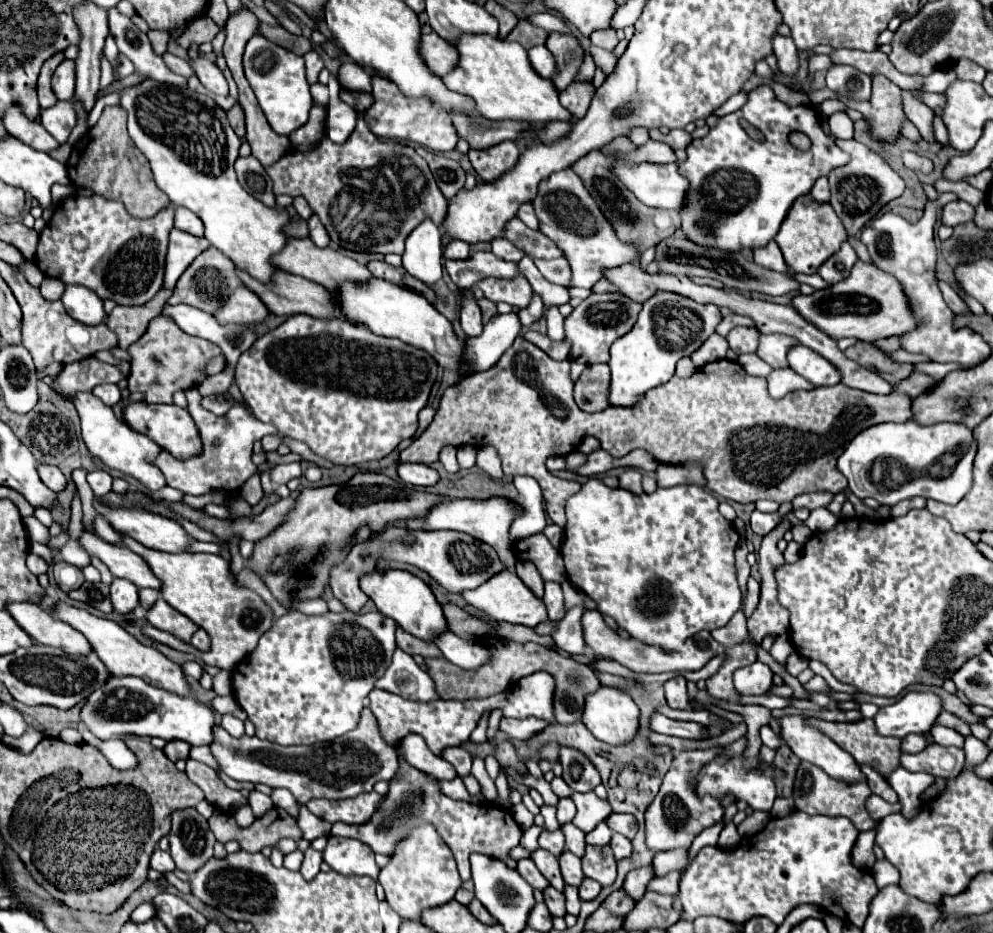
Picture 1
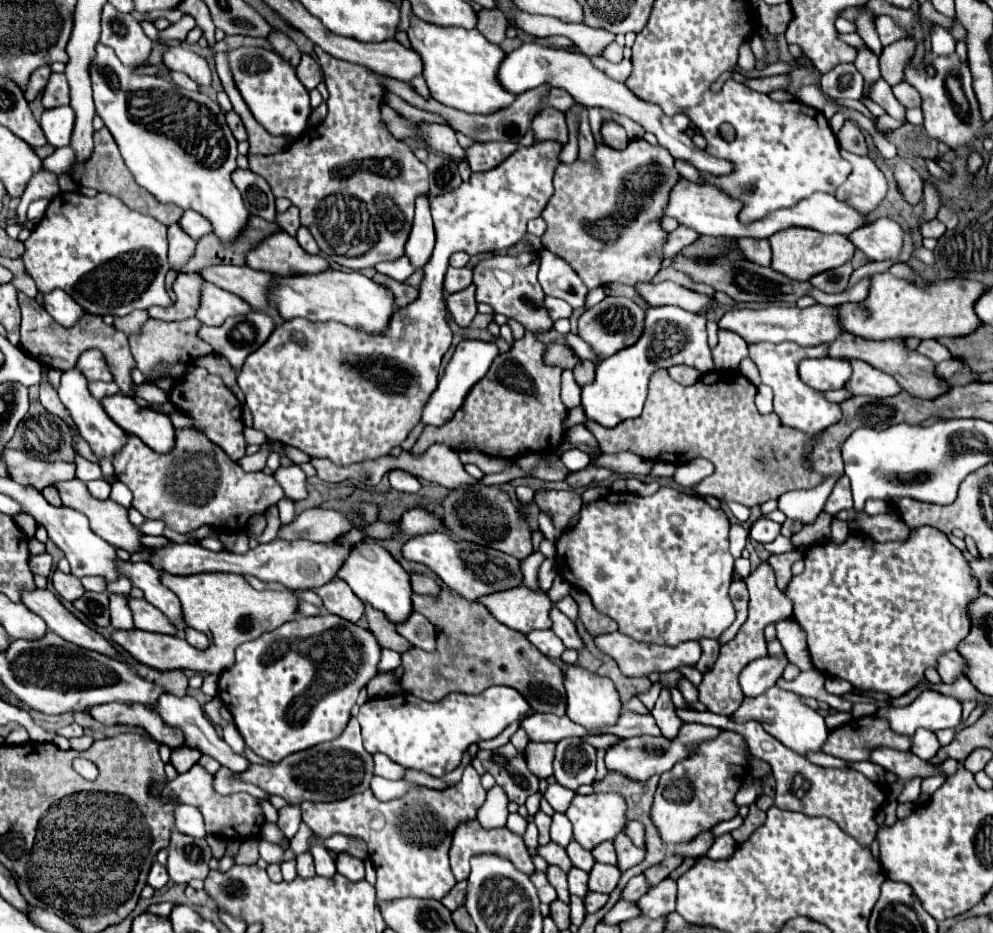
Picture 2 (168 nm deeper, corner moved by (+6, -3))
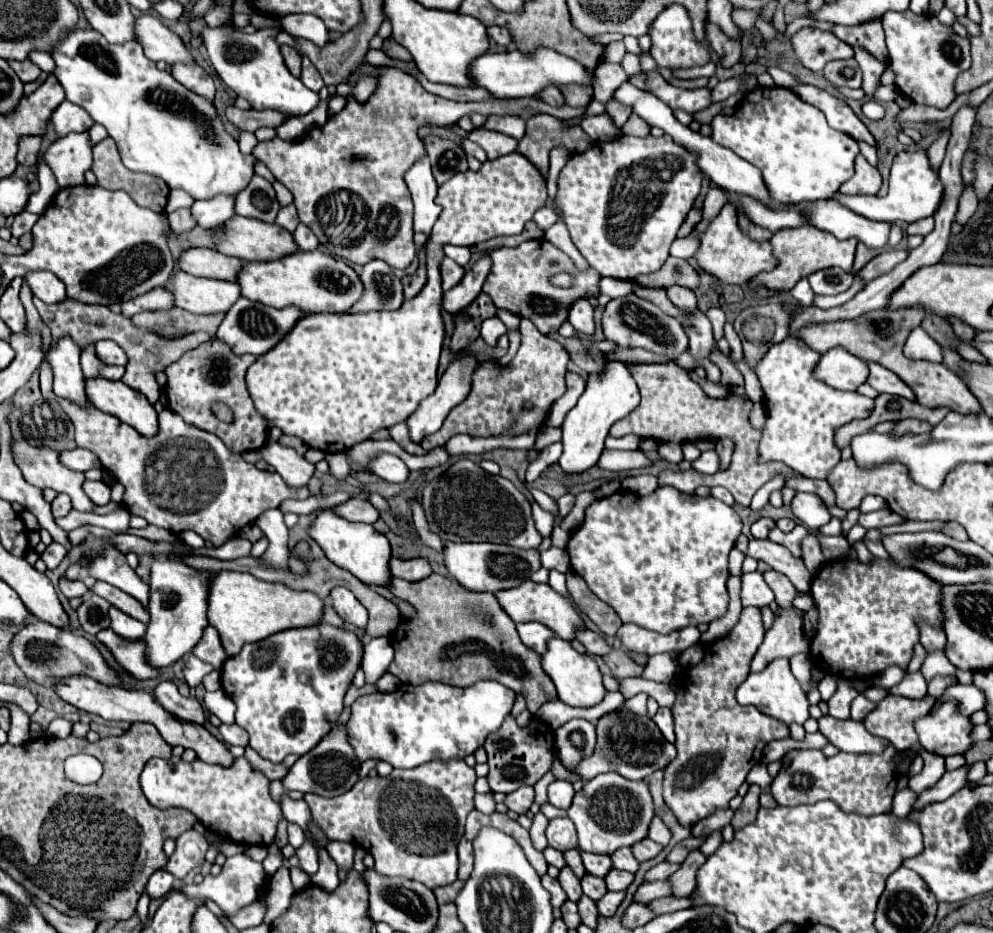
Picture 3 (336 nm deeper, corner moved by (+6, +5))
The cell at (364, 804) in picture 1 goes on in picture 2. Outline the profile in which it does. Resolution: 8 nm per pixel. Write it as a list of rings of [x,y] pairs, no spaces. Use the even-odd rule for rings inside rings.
[[[466,766],[462,780],[446,790],[414,788],[402,798],[380,802],[372,790],[354,794],[338,802],[302,802],[302,820],[318,838],[332,834],[348,834],[368,844],[370,860],[378,872],[376,896],[382,902],[396,898],[434,898],[442,900],[456,884],[448,864],[450,838],[458,822],[476,818],[476,810],[484,804],[486,790],[474,766]]]

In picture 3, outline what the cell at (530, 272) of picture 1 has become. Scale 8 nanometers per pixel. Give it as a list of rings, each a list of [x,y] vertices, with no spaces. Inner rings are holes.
[[[584,298],[578,300],[578,302],[574,302],[572,308],[570,308],[570,318],[568,318],[568,322],[570,322],[578,332],[582,332],[582,334],[586,334],[586,336],[592,336],[592,334],[594,334],[594,328],[596,328],[592,304],[590,304],[588,300],[584,300]]]

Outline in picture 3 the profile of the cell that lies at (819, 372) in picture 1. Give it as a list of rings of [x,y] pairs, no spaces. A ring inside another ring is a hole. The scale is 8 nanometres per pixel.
[[[834,348],[822,356],[814,376],[836,390],[856,392],[868,378],[868,364],[842,348]]]

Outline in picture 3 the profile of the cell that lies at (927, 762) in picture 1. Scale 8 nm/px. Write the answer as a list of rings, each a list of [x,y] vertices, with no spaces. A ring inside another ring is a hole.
[[[822,716],[818,720],[818,732],[822,732],[830,744],[840,752],[852,754],[882,754],[890,744],[884,738],[872,736],[862,722],[856,720],[836,720],[832,716]]]

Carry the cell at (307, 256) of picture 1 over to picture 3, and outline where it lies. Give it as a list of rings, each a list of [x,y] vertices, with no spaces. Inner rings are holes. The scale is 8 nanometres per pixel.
[[[234,216],[228,222],[224,222],[222,226],[210,228],[208,232],[212,234],[214,250],[218,250],[226,256],[248,260],[248,262],[252,262],[252,260],[278,260],[278,258],[298,250],[296,242],[288,230],[280,228],[278,224],[264,224],[260,220],[244,218],[244,216]]]

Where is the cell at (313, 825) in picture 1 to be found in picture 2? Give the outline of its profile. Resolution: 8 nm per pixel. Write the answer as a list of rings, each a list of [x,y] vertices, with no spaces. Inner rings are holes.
[[[302,822],[300,824],[300,830],[298,830],[298,834],[290,840],[290,846],[292,846],[292,850],[296,852],[296,854],[302,854],[302,852],[308,852],[308,846],[312,844],[312,838],[316,838],[316,834]]]

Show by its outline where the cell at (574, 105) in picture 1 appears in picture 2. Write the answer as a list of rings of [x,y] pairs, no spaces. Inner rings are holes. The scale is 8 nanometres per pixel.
[[[544,108],[532,122],[532,130],[536,134],[536,140],[546,140],[554,138],[562,144],[568,142],[568,128],[566,128],[566,118],[560,110],[556,108]]]

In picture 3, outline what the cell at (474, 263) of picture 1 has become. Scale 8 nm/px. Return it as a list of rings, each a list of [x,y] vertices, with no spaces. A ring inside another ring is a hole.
[[[444,258],[440,262],[440,274],[442,274],[442,290],[446,292],[446,290],[450,290],[452,286],[456,286],[462,280],[464,268],[458,266],[456,262],[452,262],[450,258]]]

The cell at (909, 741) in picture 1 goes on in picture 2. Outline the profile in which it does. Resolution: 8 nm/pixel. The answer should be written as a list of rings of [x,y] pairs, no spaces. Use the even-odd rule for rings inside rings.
[[[916,730],[916,734],[912,736],[912,752],[918,756],[918,758],[924,758],[924,760],[930,760],[932,756],[936,756],[940,748],[940,742],[936,740],[934,732],[930,730]]]

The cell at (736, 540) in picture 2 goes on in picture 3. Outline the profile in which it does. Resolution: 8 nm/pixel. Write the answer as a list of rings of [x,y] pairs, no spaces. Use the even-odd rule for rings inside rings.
[[[732,548],[730,552],[730,574],[732,576],[742,576],[742,562],[744,562],[744,552],[738,548]]]

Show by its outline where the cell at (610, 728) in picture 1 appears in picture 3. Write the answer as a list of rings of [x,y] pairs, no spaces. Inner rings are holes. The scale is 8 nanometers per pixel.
[[[562,638],[548,640],[548,648],[542,654],[542,670],[552,678],[554,686],[558,690],[558,698],[562,702],[566,702],[568,706],[584,706],[584,708],[594,706],[606,694],[606,688],[602,684],[602,674],[598,670],[598,664],[594,662],[594,658],[588,654],[576,652],[572,648],[572,644]]]

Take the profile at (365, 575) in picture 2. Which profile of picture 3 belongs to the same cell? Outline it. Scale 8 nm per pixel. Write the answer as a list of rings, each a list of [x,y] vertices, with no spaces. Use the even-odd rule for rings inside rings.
[[[332,508],[320,510],[314,522],[308,526],[308,536],[324,550],[326,558],[336,566],[352,572],[364,584],[384,586],[390,580],[390,544],[384,534],[376,532],[370,524],[352,524],[338,516]]]

